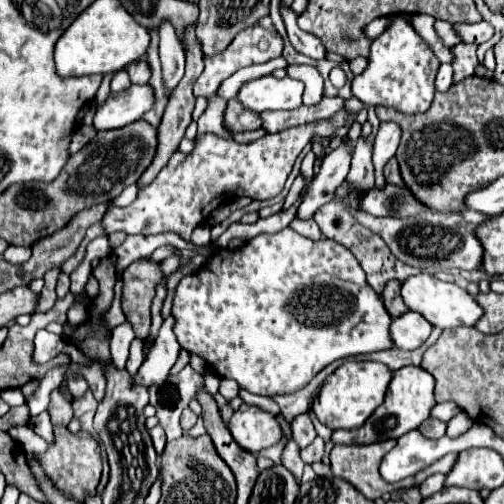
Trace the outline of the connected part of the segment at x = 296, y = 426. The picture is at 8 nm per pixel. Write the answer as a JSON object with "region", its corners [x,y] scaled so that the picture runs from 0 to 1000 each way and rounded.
{"region":[[[609,819],[593,823],[581,843],[577,843],[577,855],[581,855],[581,875],[593,883],[593,891],[605,891],[625,867],[629,867],[629,855],[613,831]]]}

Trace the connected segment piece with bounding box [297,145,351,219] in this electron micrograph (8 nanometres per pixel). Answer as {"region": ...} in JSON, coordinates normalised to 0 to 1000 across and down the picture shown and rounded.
{"region":[[[685,288],[641,315],[633,343],[625,347],[601,403],[589,415],[589,435],[617,435],[637,407],[653,403],[665,391],[665,375],[685,359],[692,343],[692,319],[696,296],[685,296]]]}

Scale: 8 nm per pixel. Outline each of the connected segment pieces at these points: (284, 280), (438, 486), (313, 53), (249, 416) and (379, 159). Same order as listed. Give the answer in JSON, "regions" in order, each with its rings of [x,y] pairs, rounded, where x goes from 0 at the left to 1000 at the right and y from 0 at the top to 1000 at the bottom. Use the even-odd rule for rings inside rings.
{"regions":[[[[573,450],[554,462],[542,462],[542,466],[530,466],[530,462],[510,466],[498,478],[486,478],[478,494],[431,494],[423,502],[423,510],[411,514],[411,522],[399,530],[399,538],[367,546],[355,558],[355,565],[347,573],[347,589],[343,589],[339,629],[347,629],[343,661],[367,696],[399,704],[407,712],[407,720],[435,748],[466,752],[478,772],[506,780],[506,784],[558,784],[558,780],[589,776],[605,760],[613,760],[621,752],[621,744],[629,744],[641,728],[649,728],[665,712],[681,712],[681,708],[696,708],[696,704],[712,704],[712,700],[760,696],[780,685],[780,673],[772,661],[776,629],[772,629],[768,613],[760,609],[756,589],[748,581],[740,581],[740,573],[732,573],[732,562],[724,558],[724,542],[708,526],[708,514],[681,486],[669,486],[665,478],[653,478],[653,474],[617,478],[609,470],[597,470],[593,462],[581,462],[581,454],[573,454]]],[[[861,940],[849,946],[835,962],[833,962],[833,978],[839,988],[847,988],[857,980],[873,974],[881,966],[885,944],[881,940]]],[[[558,18],[558,30],[562,30],[565,54],[569,54],[577,89],[581,89],[593,105],[601,105],[601,109],[609,109],[609,113],[617,113],[617,117],[645,117],[649,101],[645,101],[637,77],[593,58],[593,50],[589,50],[589,26],[581,26],[581,18]]],[[[482,800],[462,819],[450,847],[462,871],[474,879],[474,887],[498,899],[514,899],[518,891],[530,891],[554,879],[554,871],[562,867],[562,855],[550,831],[526,812],[494,800]]],[[[756,244],[752,264],[744,272],[744,292],[740,292],[740,331],[744,331],[748,371],[764,367],[760,331],[784,308],[788,292],[792,292],[792,256],[784,256],[784,244]]]]}

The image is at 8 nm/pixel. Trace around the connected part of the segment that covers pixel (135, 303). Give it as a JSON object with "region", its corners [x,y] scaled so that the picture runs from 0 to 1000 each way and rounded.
{"region":[[[276,514],[244,538],[244,593],[240,613],[252,637],[264,645],[272,673],[296,669],[300,645],[300,597],[308,589],[308,565],[319,558],[319,534],[312,522]]]}

